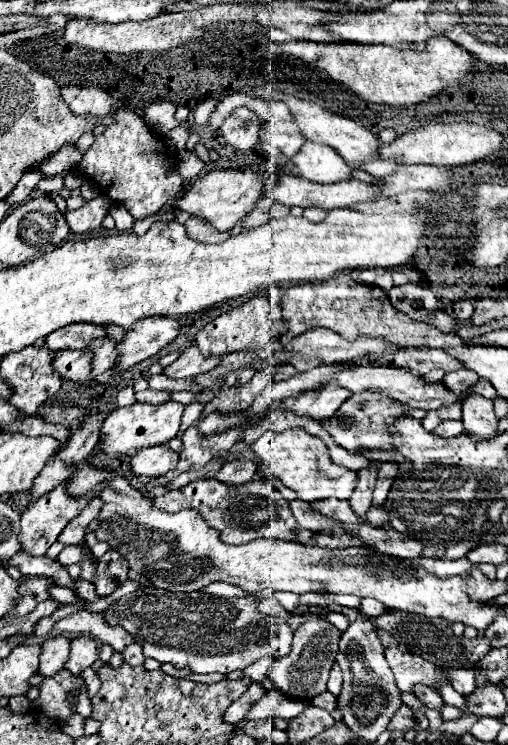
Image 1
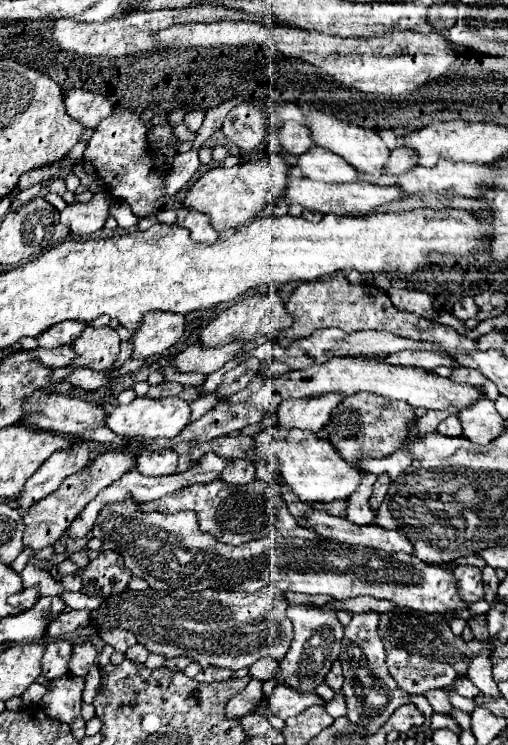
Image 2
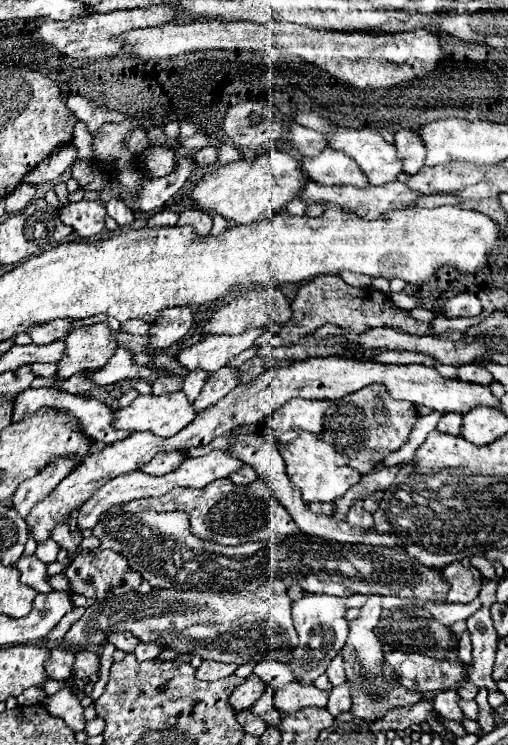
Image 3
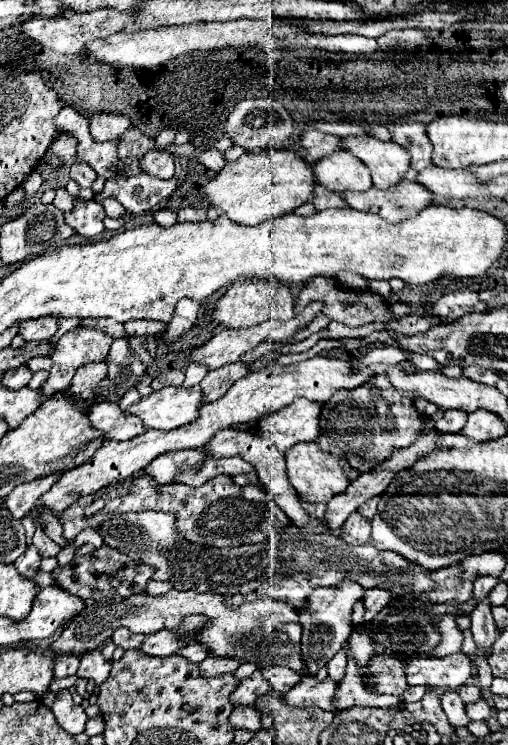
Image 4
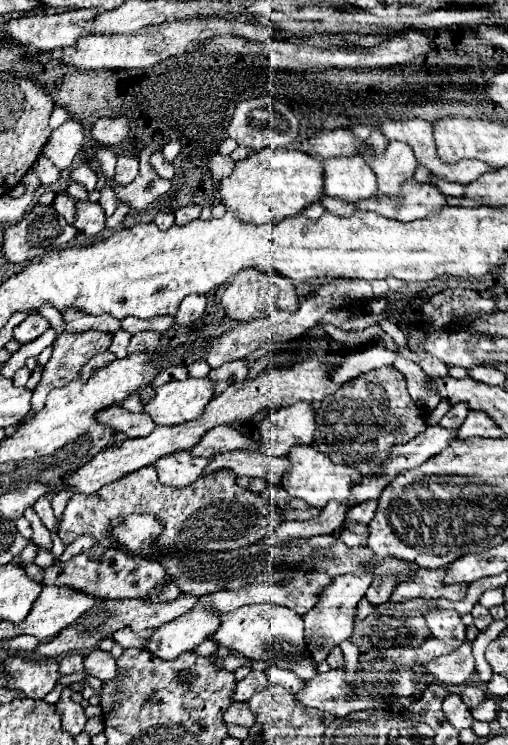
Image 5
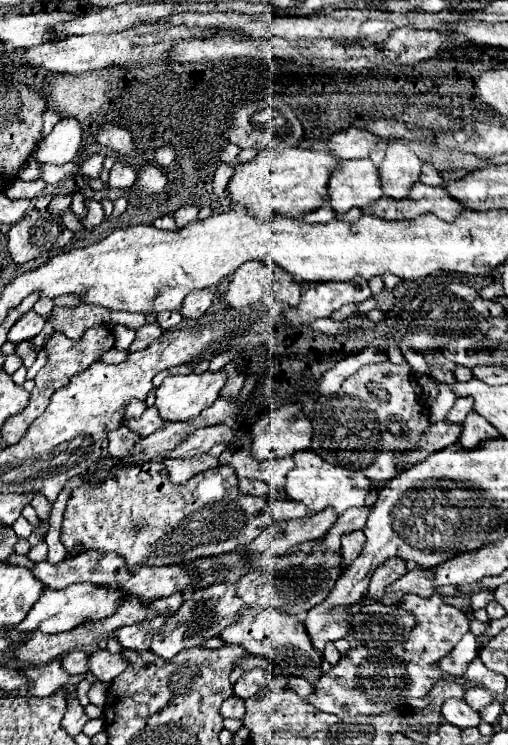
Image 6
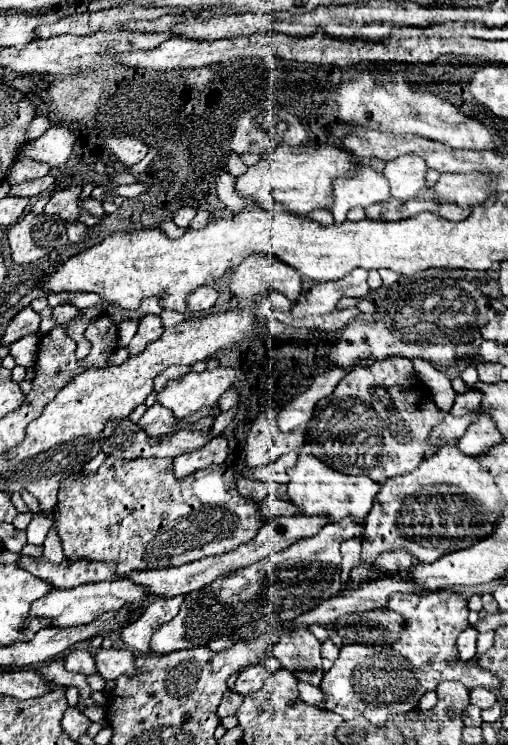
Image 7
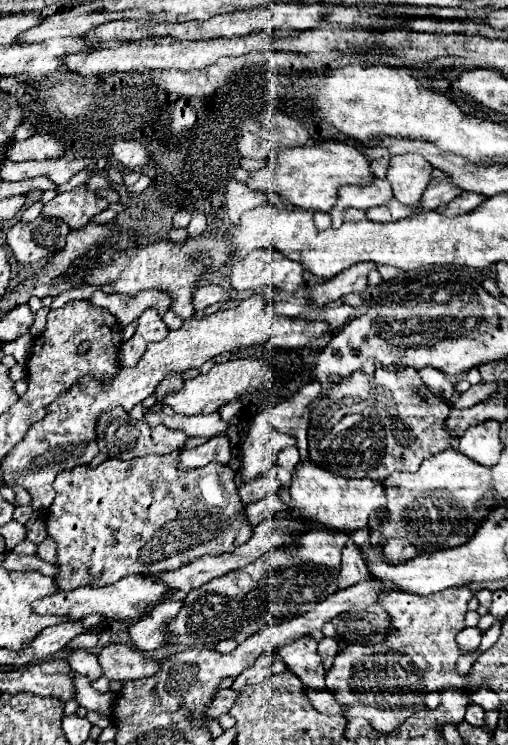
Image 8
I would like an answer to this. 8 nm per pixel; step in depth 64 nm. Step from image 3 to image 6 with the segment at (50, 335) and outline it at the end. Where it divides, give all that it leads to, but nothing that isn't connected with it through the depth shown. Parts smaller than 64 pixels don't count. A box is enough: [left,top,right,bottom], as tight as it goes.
[8,310,44,344]

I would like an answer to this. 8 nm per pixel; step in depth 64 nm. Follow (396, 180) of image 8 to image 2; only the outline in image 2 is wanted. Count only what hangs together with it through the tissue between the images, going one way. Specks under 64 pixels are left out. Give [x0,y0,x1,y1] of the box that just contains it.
[300,104,390,178]

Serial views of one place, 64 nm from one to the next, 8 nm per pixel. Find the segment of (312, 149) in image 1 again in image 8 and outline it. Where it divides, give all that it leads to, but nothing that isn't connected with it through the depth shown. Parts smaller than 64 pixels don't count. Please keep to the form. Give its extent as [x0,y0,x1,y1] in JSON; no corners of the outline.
[330,178,392,228]

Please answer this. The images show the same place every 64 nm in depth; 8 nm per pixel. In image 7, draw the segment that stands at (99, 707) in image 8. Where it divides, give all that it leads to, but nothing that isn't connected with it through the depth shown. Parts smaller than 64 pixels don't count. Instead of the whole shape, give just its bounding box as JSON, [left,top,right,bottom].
[36,658,94,706]

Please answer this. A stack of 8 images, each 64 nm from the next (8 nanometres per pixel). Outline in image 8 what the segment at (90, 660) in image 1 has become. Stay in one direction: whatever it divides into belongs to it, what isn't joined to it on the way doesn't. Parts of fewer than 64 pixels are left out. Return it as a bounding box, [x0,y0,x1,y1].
[98,644,158,682]

